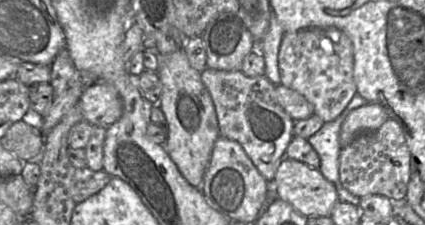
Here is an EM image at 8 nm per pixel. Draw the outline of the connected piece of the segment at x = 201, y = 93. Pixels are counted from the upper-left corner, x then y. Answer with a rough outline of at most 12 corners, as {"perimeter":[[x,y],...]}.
{"perimeter":[[184,49],[158,57],[164,147],[202,184],[219,137],[215,107]]}

